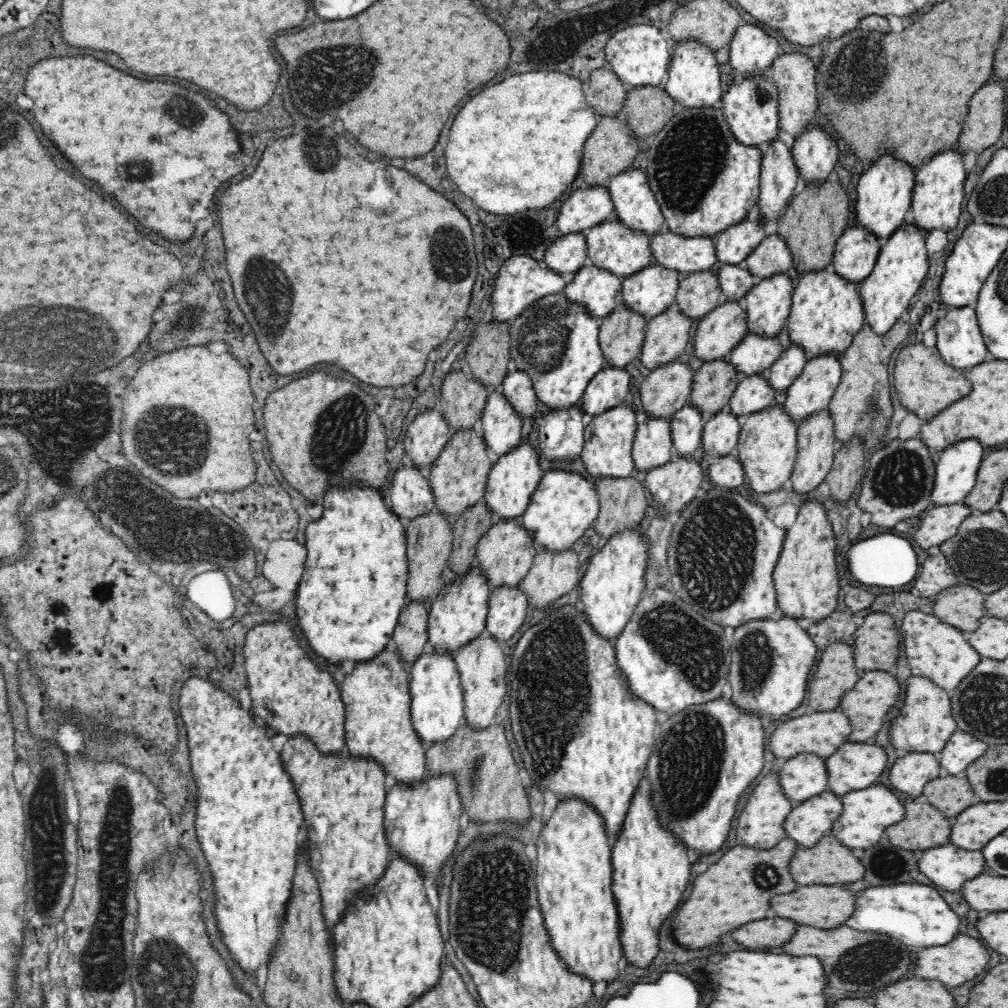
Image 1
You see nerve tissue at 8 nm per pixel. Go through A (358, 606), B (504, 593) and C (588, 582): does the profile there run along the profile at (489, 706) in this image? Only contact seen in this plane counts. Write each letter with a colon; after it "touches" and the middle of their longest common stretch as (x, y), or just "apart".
A: apart
B: touches (495, 639)
C: apart

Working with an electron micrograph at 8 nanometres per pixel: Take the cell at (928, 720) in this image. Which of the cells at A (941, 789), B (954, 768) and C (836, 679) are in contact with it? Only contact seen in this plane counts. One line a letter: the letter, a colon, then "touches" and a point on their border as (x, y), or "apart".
A: apart
B: touches (947, 741)
C: apart

